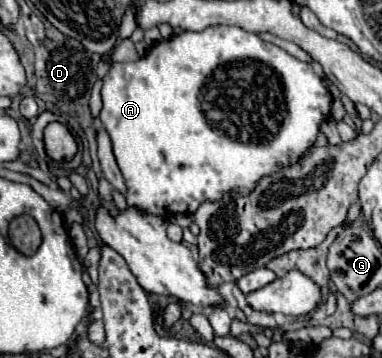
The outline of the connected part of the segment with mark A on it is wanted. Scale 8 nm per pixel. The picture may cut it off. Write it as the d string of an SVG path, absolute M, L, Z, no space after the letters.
M229 25L207 27L205 31L199 31L199 33L183 31L167 41L159 41L157 45L153 45L149 49L149 53L145 57L141 57L137 61L113 63L109 73L103 77L101 97L103 97L103 109L101 109L99 119L113 141L113 153L115 153L117 165L127 183L127 195L125 195L127 205L153 213L153 215L161 215L161 217L169 217L171 213L193 215L201 203L221 201L221 197L227 191L239 191L241 195L249 195L263 177L273 175L273 173L281 171L283 167L297 163L317 141L321 123L325 119L329 119L331 101L333 101L331 93L323 85L323 79L313 71L313 67L309 63L295 59L293 55L289 55L287 51L283 51L281 47L277 47L273 43L261 41L255 33L247 33L239 27L229 27Z

